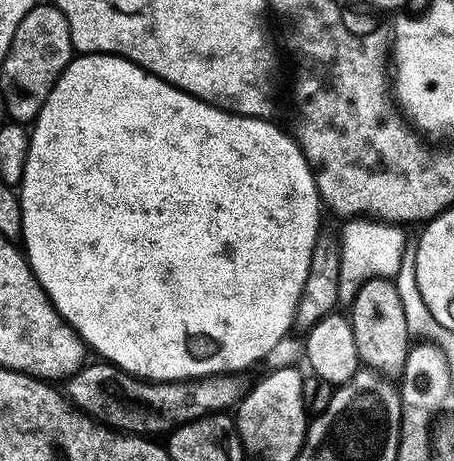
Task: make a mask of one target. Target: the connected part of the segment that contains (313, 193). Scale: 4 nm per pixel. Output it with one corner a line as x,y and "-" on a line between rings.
83,53
72,58
71,64
63,70
41,113
33,120
29,134
29,157
17,191
19,207
23,210
21,243
31,272
51,298
57,313
94,354
95,351
99,354
96,356
100,360
136,379
152,383
205,379
246,372
246,367
261,362
286,337
287,330
292,330
295,310
305,289
305,277
309,277
309,257
313,257
313,245
319,236
321,200
315,171
303,156
302,147
275,121
223,111
150,75
144,67
119,55

